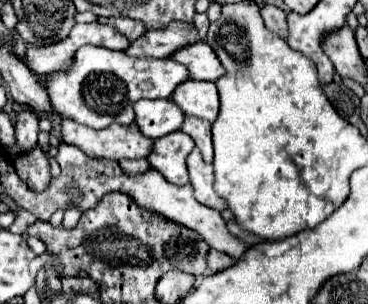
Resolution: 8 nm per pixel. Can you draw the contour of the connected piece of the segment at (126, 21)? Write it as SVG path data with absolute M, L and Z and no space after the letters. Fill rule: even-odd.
M99 18L101 24L109 24L109 26L117 26L117 30L121 30L121 34L125 34L129 40L137 40L141 34L147 32L145 24L133 18Z

